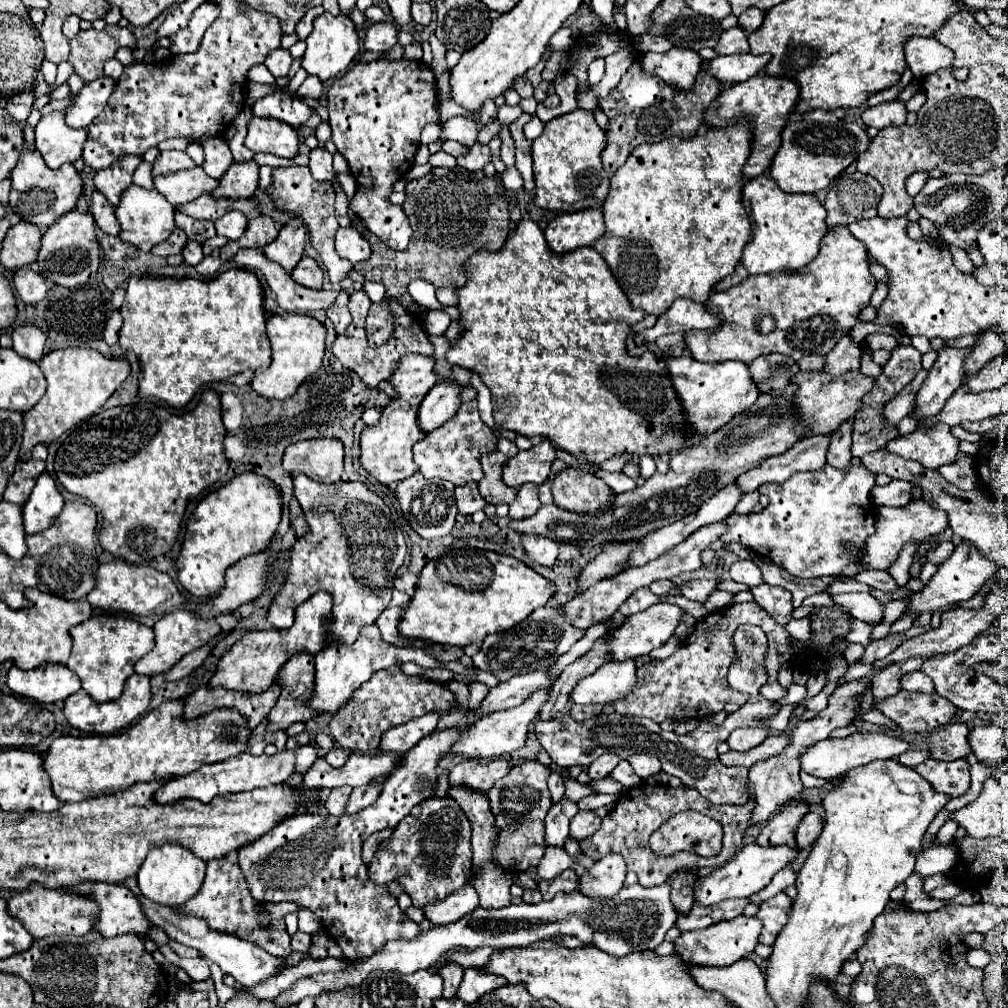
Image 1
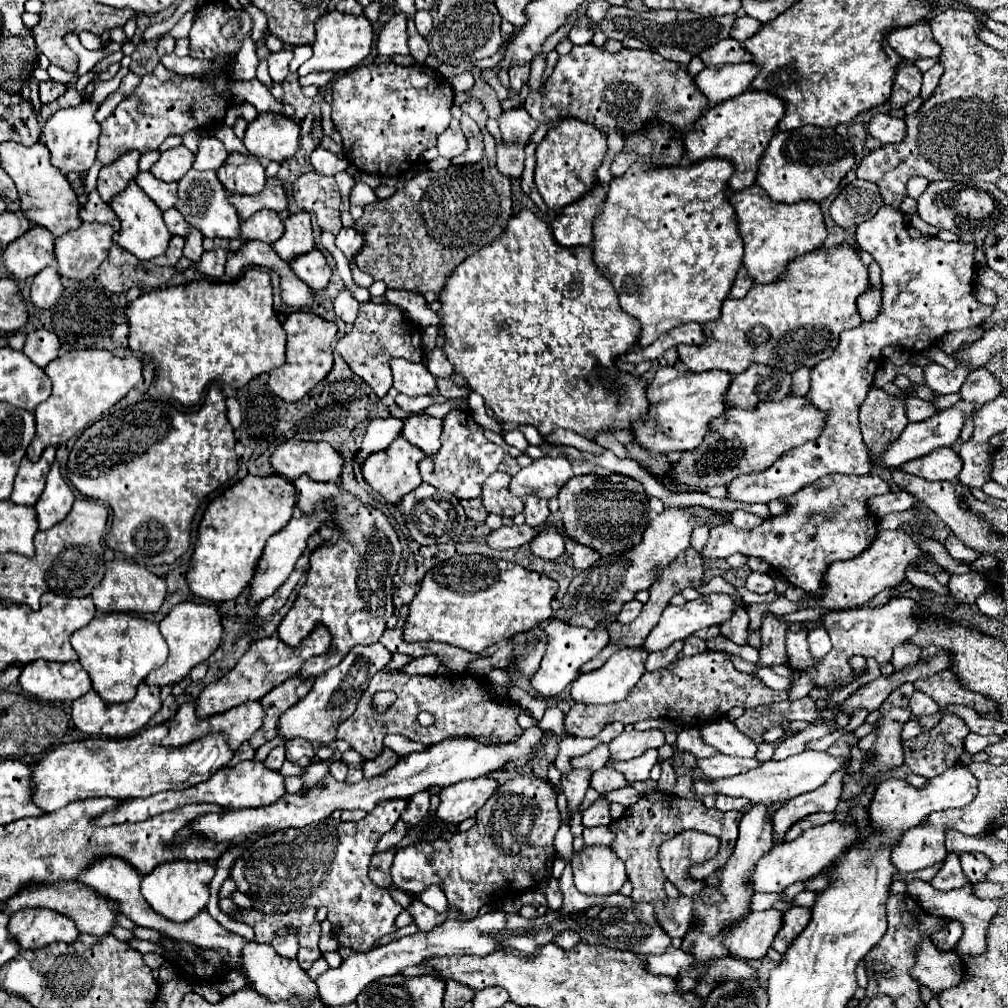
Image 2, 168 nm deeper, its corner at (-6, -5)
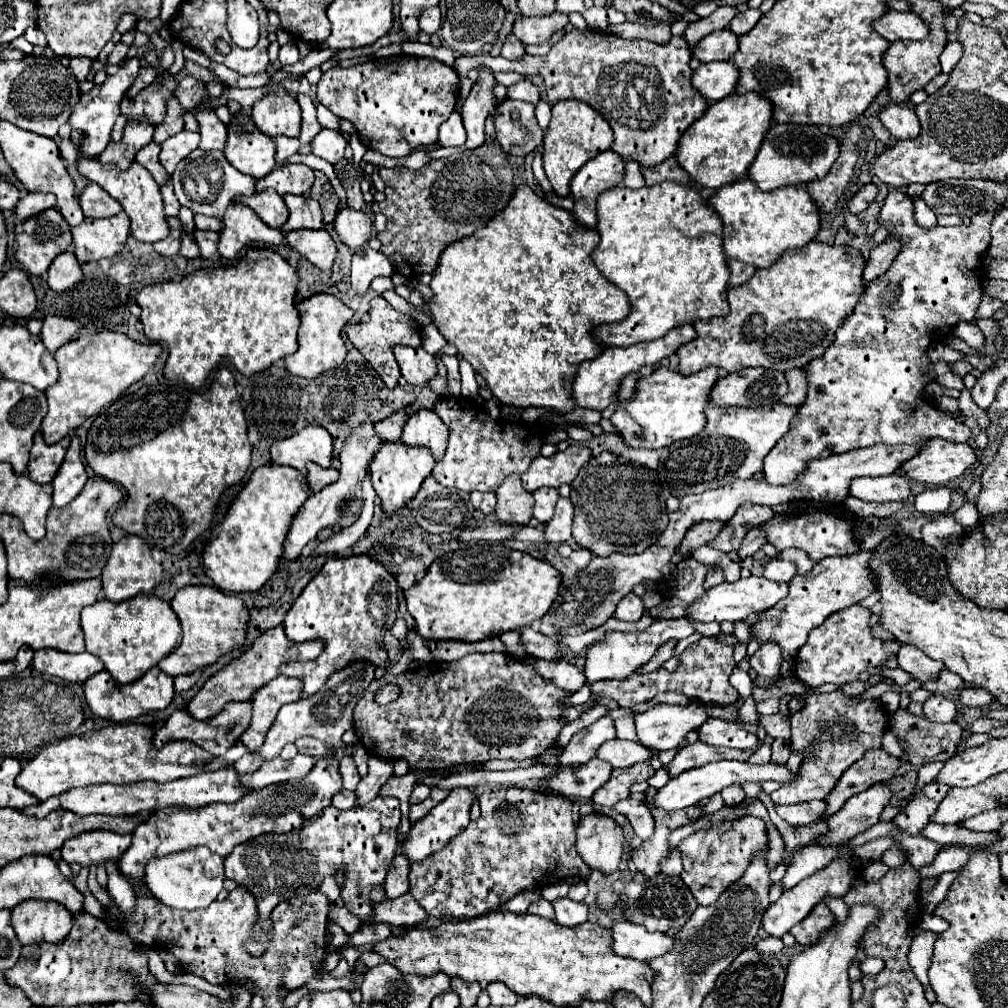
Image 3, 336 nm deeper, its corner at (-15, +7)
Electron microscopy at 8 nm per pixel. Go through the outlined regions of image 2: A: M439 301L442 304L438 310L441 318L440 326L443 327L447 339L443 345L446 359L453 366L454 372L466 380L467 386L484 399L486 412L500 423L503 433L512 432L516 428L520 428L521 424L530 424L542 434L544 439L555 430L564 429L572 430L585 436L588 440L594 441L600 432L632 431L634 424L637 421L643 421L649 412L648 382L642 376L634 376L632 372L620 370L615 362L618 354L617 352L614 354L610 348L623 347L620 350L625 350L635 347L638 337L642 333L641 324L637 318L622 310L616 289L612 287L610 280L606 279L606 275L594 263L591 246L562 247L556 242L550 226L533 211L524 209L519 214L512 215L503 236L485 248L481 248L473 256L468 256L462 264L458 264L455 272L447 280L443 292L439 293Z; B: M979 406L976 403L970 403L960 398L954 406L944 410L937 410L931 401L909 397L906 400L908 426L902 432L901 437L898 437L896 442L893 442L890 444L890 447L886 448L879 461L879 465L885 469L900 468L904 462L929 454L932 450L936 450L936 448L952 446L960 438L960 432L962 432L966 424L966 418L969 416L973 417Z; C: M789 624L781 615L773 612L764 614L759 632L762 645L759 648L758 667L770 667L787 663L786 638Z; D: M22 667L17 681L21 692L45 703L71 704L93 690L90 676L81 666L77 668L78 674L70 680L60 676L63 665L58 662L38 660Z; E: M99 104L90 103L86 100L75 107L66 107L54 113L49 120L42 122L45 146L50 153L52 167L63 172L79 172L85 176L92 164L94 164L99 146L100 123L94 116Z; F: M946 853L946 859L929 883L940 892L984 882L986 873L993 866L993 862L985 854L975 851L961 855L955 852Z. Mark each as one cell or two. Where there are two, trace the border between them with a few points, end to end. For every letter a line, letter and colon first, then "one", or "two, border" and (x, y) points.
A: one
B: two, border (937, 410), (930, 417), (909, 423)
C: one
D: one
E: one
F: two, border (960, 855), (960, 866), (970, 883)

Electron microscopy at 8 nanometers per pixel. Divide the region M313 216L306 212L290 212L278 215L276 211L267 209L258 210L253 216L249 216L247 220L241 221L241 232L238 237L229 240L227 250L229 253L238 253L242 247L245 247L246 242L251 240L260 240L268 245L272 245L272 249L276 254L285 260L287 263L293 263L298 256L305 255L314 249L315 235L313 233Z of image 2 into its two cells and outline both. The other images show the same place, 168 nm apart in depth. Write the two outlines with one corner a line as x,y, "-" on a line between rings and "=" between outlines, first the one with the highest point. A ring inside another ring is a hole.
267,209
258,210
247,220
241,221
240,234
233,240
229,240
226,249
229,253
238,253
242,247
245,247
246,242
251,240
260,240
260,242
271,245
284,235
284,230
282,215
=
290,212
283,216
284,235
276,240
272,249
287,263
314,249
313,216
306,212

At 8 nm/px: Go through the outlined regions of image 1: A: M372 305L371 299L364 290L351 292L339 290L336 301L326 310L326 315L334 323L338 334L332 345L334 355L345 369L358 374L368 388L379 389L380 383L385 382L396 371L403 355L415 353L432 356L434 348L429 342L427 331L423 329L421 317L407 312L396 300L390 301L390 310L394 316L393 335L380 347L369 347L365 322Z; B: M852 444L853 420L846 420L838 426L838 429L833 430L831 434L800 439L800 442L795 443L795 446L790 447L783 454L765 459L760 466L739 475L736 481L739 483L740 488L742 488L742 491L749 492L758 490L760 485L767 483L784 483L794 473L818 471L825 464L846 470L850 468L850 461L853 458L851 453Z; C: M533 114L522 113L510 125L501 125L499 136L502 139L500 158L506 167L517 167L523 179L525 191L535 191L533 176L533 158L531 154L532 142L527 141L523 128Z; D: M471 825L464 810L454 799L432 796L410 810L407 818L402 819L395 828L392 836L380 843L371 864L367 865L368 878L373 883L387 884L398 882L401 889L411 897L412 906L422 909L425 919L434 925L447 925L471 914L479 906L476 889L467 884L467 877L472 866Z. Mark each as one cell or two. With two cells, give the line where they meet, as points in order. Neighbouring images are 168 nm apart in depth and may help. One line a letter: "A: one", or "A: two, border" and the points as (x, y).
A: two, border (349, 292), (348, 310), (351, 320), (338, 334)
B: two, border (830, 434), (825, 452), (827, 463)
C: two, border (509, 126), (509, 133), (514, 142), (515, 165)
D: two, border (466, 884), (464, 883), (446, 897), (431, 901), (422, 909)

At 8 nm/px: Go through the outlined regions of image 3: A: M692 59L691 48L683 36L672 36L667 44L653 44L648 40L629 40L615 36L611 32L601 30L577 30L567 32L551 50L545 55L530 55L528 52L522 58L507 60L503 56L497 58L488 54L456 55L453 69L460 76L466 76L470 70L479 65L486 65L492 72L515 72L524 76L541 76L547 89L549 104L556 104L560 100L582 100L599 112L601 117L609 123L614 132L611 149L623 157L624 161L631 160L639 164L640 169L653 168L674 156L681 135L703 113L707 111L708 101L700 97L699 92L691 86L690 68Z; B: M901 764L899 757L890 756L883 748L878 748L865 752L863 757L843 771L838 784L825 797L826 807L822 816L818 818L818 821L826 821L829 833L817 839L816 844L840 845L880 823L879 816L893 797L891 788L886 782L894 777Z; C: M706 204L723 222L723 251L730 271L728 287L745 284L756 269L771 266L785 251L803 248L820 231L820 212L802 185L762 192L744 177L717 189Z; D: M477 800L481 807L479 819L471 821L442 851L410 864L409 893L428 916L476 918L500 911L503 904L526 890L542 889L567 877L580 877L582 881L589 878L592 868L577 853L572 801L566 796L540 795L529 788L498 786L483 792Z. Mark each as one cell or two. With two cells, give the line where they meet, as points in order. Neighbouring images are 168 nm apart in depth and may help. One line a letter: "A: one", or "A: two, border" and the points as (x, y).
A: one
B: two, border (885, 783), (875, 782), (863, 791), (855, 793), (826, 821)
C: two, border (728, 259), (739, 259), (749, 263), (755, 269)
D: one

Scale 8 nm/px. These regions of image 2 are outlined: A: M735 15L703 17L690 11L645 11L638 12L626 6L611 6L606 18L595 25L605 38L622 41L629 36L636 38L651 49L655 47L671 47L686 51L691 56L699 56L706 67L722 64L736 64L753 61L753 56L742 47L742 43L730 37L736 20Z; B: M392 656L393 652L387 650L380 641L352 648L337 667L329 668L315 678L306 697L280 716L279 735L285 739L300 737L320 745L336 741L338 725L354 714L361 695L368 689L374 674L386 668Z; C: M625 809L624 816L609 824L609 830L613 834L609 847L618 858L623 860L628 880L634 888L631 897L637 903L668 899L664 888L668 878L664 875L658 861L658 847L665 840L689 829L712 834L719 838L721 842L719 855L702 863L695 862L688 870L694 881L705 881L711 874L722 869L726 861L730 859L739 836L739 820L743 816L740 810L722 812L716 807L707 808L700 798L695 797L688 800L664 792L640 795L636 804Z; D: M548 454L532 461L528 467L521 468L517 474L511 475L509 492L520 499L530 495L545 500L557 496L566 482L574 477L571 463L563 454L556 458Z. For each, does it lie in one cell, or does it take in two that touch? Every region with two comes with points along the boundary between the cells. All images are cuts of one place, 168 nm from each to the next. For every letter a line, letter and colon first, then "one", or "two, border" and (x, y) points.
A: two, border (731, 37), (721, 39), (698, 55)
B: one
C: one
D: one

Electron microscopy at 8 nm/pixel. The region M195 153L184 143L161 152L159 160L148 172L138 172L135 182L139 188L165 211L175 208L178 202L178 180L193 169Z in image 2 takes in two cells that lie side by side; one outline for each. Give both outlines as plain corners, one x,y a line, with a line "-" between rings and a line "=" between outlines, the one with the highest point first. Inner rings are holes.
184,143
180,146
161,152
159,160
149,171
163,182
178,182
193,169
195,153
190,151
=
139,171
135,177
135,182
158,205
160,210
165,211
176,207
178,202
178,183
163,182
163,180
156,178
150,171

